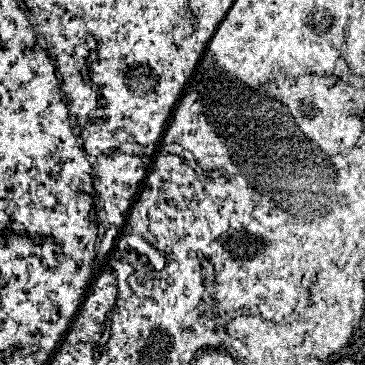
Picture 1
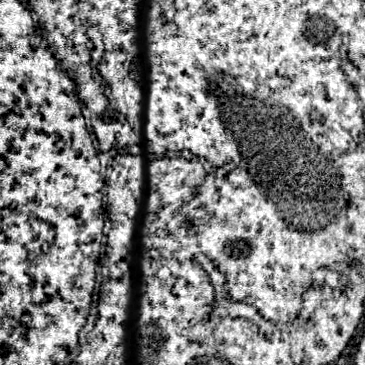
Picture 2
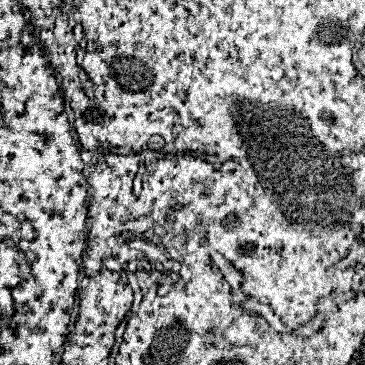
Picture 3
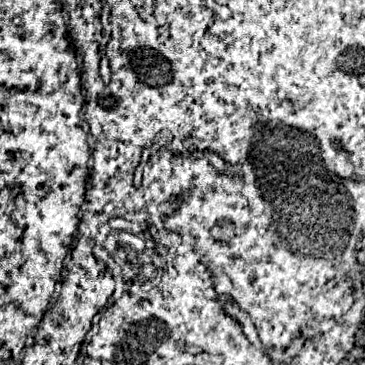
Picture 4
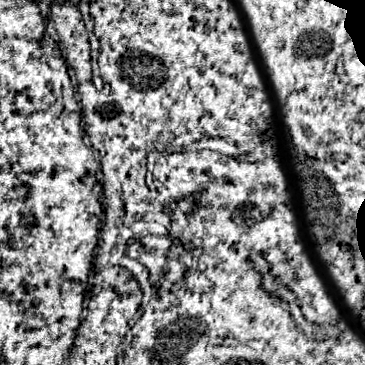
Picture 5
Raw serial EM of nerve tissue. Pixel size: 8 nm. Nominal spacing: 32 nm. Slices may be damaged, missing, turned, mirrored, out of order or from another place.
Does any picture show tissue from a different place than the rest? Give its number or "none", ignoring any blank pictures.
none

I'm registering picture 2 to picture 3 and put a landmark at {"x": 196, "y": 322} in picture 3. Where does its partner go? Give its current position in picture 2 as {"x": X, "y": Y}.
{"x": 176, "y": 322}

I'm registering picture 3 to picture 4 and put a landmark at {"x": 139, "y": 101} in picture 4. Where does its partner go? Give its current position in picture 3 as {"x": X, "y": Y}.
{"x": 126, "y": 109}

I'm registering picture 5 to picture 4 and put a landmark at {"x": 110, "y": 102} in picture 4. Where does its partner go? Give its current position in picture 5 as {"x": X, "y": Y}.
{"x": 106, "y": 111}

